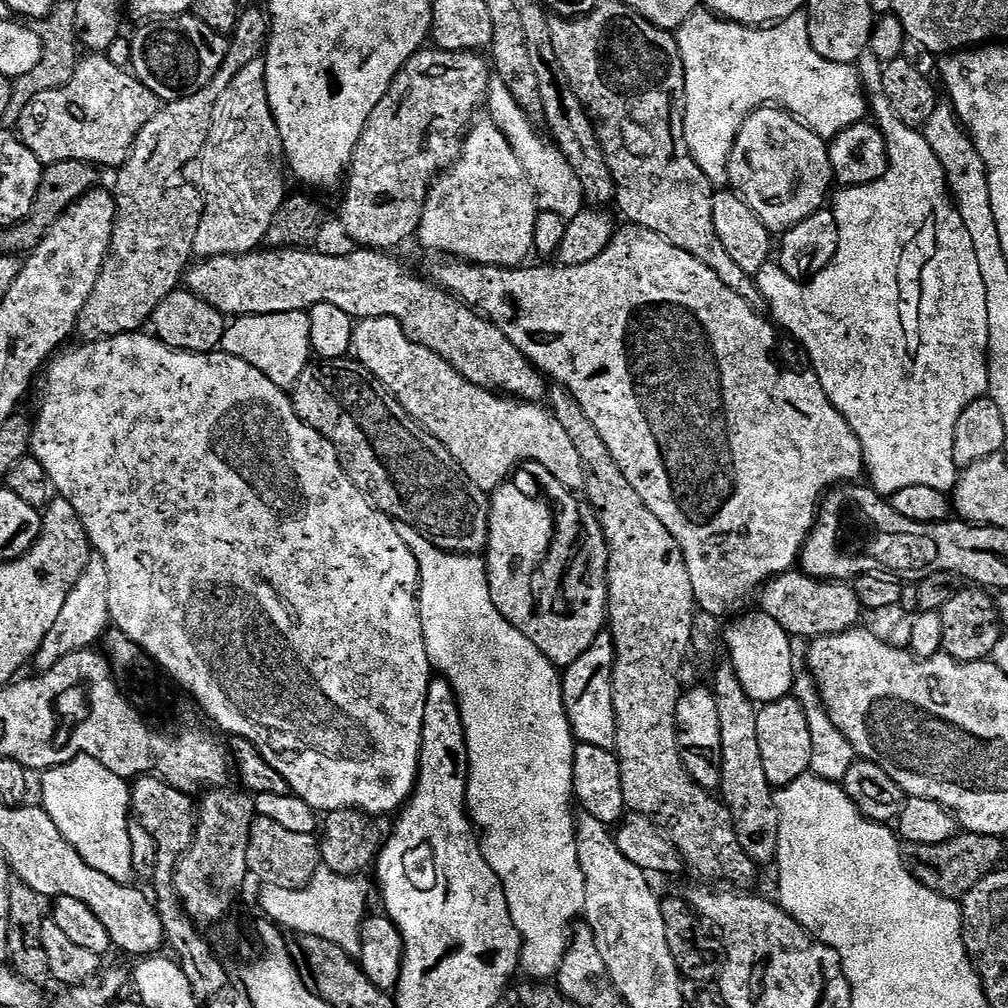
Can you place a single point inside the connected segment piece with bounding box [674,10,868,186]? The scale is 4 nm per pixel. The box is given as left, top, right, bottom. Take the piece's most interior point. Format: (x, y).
(731, 69)

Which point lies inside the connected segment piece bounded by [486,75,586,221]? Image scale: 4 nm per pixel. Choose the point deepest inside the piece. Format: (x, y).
(557, 190)

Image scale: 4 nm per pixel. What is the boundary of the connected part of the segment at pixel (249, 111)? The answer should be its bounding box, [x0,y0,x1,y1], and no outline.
[193,59,286,257]

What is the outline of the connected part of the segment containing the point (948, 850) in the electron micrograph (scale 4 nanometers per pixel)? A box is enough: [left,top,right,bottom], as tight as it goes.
[906,831,1005,901]

